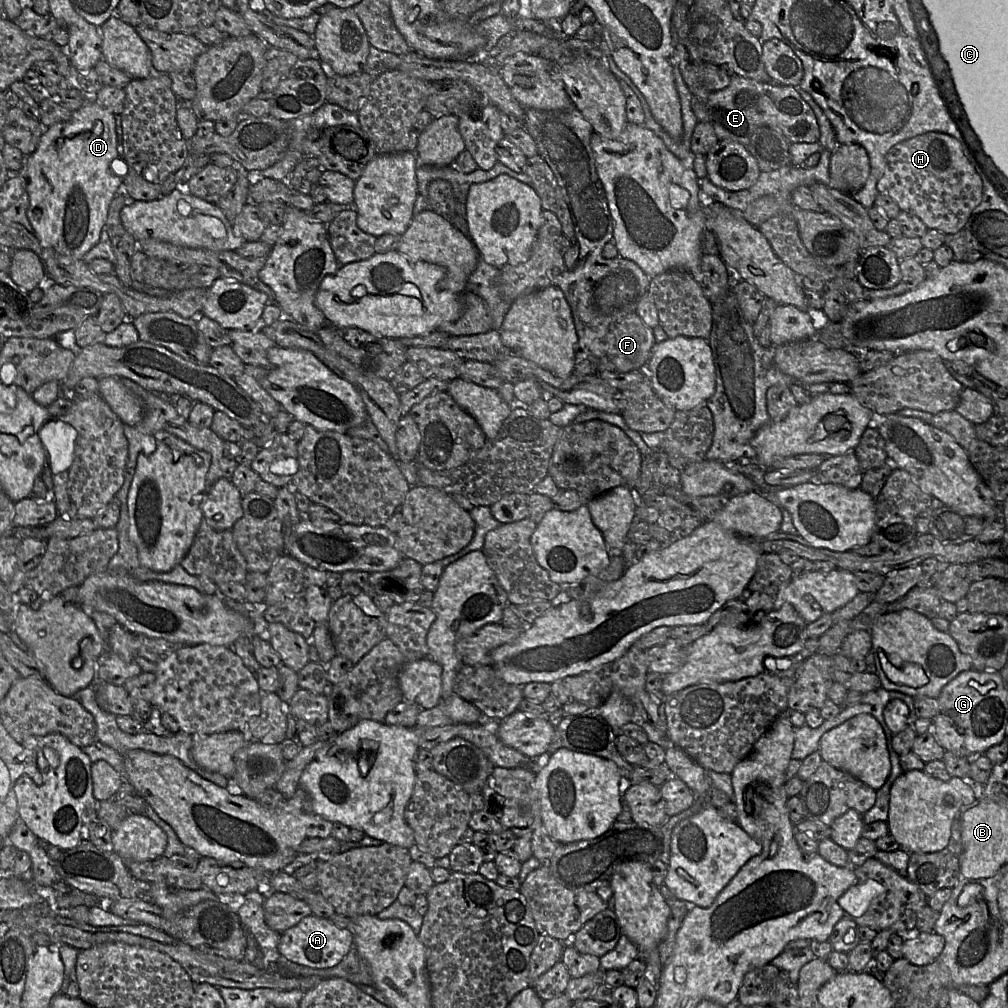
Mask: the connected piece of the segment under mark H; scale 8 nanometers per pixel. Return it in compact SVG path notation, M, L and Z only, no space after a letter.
M927 132L902 141L888 151L885 160L885 171L877 182L879 193L890 196L901 211L918 217L928 229L937 229L944 235L961 231L981 201L980 177L965 157L961 143L945 133Z

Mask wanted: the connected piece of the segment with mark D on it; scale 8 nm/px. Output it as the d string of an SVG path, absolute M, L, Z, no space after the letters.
M94 99L75 110L65 122L45 128L35 151L23 166L26 192L29 197L28 218L40 242L56 254L83 259L100 240L108 210L114 197L123 193L123 181L130 165L123 155L121 118Z

